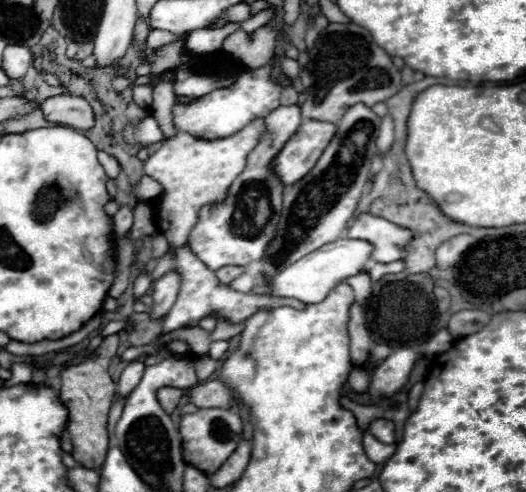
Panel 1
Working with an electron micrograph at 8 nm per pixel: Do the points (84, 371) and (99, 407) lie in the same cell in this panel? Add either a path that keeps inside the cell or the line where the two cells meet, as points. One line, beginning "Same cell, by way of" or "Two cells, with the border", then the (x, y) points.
Same cell, by way of (93, 375), (98, 406)

